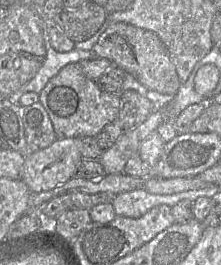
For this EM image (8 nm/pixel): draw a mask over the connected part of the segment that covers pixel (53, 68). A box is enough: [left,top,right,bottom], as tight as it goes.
[16,23,99,101]

